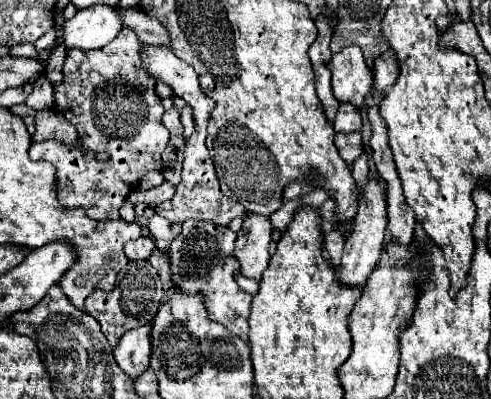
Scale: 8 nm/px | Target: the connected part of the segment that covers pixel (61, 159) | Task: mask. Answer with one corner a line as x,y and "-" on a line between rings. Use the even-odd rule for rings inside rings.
122,28
122,32
110,44
106,44
106,48
68,50
62,66
64,80
54,84
54,110
76,128
80,148
60,140
32,142
30,146
32,160
48,160
58,170
58,200
68,208
82,206
94,220
120,218
118,210
128,194
136,190
140,178
150,170
160,170
160,154
170,138
170,132
166,132
166,126
162,124
164,108
154,90
156,80
146,72
146,68
142,68
142,48
144,44
138,40
138,36
130,28
-
100,154
108,154
108,158
100,160

